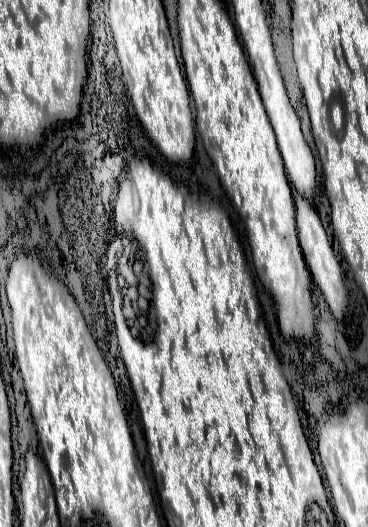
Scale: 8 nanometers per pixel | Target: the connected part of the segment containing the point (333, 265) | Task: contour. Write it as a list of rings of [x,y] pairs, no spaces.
[[[293,189],[293,201],[295,201],[295,211],[297,211],[297,231],[299,231],[299,243],[301,243],[301,249],[303,249],[303,257],[307,261],[307,267],[313,275],[313,281],[315,285],[321,289],[321,293],[325,295],[335,319],[341,319],[343,317],[343,311],[347,307],[347,291],[345,291],[345,285],[343,285],[343,273],[341,273],[341,265],[333,253],[333,245],[327,237],[327,231],[313,207],[313,203],[303,197],[297,189]]]

